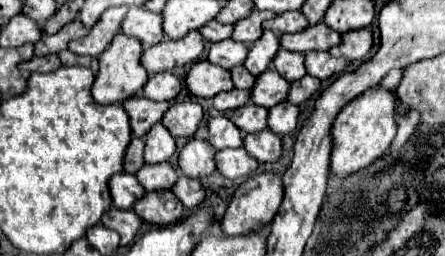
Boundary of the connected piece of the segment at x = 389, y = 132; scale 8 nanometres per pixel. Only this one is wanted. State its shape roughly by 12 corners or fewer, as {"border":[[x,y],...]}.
{"border":[[370,88],[334,118],[330,172],[368,168],[396,136],[396,98]]}

